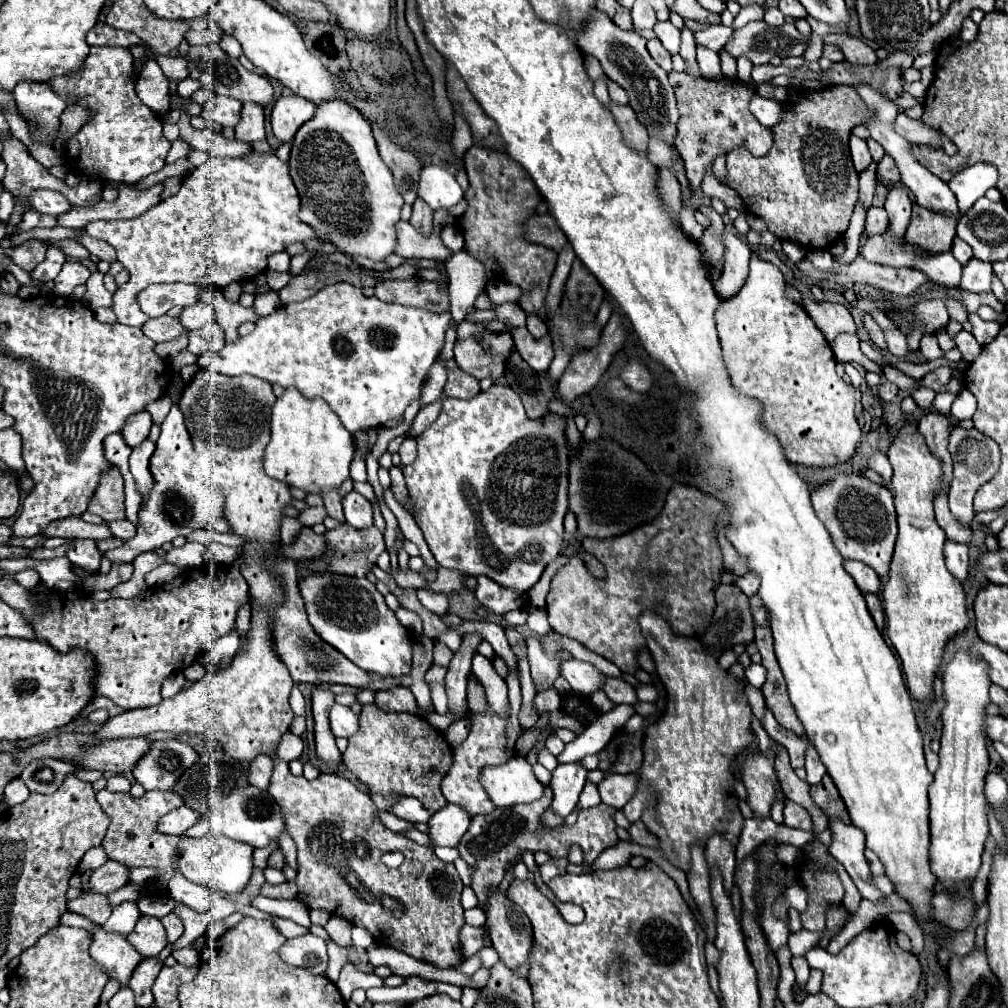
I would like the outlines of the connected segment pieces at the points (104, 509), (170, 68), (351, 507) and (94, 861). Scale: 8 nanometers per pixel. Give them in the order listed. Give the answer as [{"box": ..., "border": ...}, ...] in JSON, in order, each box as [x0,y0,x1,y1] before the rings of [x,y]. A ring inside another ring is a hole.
[{"box":[89,468,125,522],"border":[[[117,468],[109,472],[109,476],[101,478],[97,492],[89,504],[91,514],[99,514],[105,522],[115,522],[125,518],[125,492],[123,492],[123,476]]]},{"box":[146,42,189,82],"border":[[[185,42],[185,48],[181,46],[181,52],[177,56],[173,56],[173,58],[171,56],[157,56],[150,48],[146,47],[146,49],[157,58],[157,62],[159,62],[159,66],[161,66],[161,70],[167,76],[169,82],[181,82],[181,80],[185,80],[189,76],[187,58],[185,58],[187,52],[189,52],[189,44],[187,42]]]},{"box":[343,490,373,528],"border":[[[351,490],[343,498],[343,512],[345,512],[345,522],[349,522],[353,528],[369,528],[373,524],[373,512],[369,500],[355,490]]]},{"box":[79,846,108,873],"border":[[[102,846],[91,848],[84,854],[79,864],[79,867],[81,867],[79,869],[82,873],[92,871],[103,865],[107,860],[108,856]]]}]

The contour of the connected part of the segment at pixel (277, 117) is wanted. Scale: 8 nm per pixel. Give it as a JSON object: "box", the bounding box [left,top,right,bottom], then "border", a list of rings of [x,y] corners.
{"box":[271,96,315,142],"border":[[[281,96],[275,106],[273,106],[273,114],[271,114],[271,126],[273,126],[273,134],[281,140],[281,142],[291,142],[295,132],[313,118],[315,112],[315,104],[299,98],[299,96]]]}

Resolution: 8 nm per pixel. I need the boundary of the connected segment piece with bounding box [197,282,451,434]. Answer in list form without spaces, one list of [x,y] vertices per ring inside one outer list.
[[[339,282],[321,288],[315,296],[303,302],[281,306],[273,314],[259,318],[249,336],[243,336],[233,344],[225,344],[225,348],[217,354],[207,352],[199,356],[197,364],[201,368],[213,368],[225,376],[251,374],[267,380],[269,384],[297,388],[309,400],[323,398],[339,416],[343,426],[355,434],[403,416],[407,404],[421,394],[427,372],[443,348],[449,322],[449,312],[433,314],[419,308],[405,308],[401,304],[387,304],[375,296],[365,296],[357,286]]]

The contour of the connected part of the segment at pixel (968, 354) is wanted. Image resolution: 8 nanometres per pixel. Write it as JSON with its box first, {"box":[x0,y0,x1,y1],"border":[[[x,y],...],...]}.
{"box":[954,330,982,363],"border":[[[961,330],[955,337],[954,342],[962,353],[963,360],[971,363],[981,352],[982,346],[974,336],[965,330]]]}

